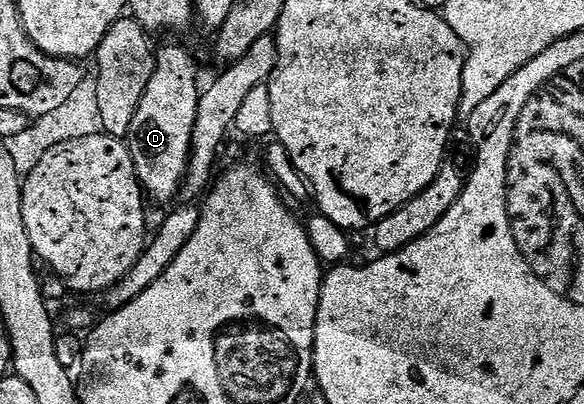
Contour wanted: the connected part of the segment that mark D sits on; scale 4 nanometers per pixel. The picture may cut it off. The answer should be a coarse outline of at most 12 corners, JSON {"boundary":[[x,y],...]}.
{"boundary":[[168,42],[126,141],[151,201],[179,195],[202,86]]}

